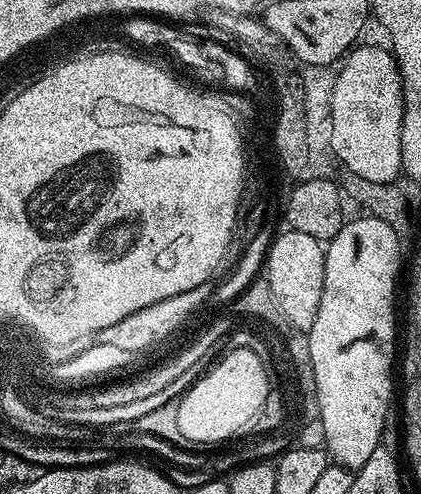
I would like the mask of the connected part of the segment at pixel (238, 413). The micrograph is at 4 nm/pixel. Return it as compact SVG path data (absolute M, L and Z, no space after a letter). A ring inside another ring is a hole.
M249 349L225 352L217 365L205 372L207 379L192 388L187 398L178 400L178 422L182 436L190 445L217 444L250 427L268 394L268 376L263 362Z

